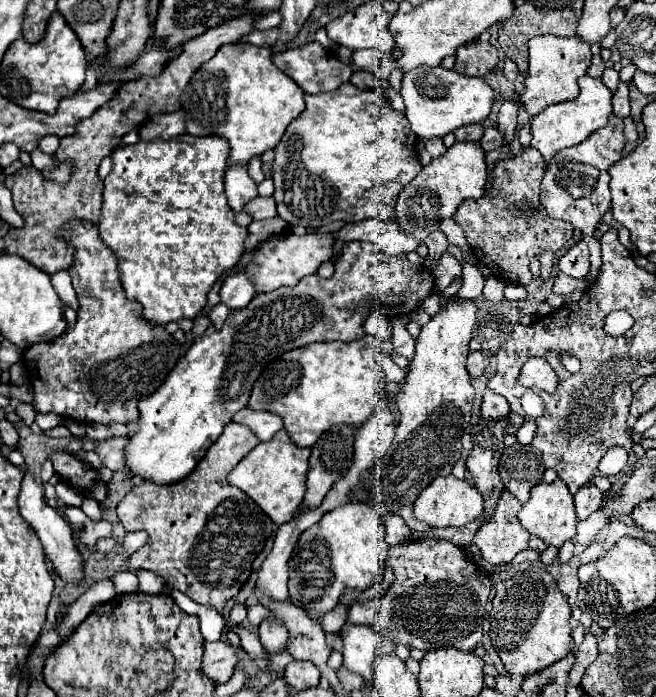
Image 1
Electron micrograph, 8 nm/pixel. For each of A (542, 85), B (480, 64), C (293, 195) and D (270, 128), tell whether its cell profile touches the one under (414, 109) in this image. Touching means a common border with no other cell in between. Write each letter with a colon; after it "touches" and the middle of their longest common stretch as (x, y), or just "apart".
A: apart
B: touches (467, 75)
C: touches (410, 127)
D: apart

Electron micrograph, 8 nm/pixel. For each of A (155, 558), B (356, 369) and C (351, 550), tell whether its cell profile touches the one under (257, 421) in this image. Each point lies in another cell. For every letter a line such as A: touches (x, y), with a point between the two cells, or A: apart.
A: touches (248, 429)
B: touches (268, 411)
C: apart

